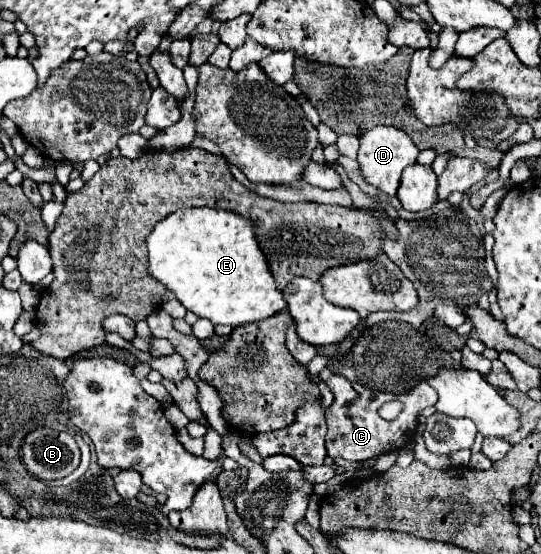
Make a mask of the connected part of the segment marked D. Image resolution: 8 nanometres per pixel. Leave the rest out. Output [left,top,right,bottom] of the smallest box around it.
[357,127,419,195]

